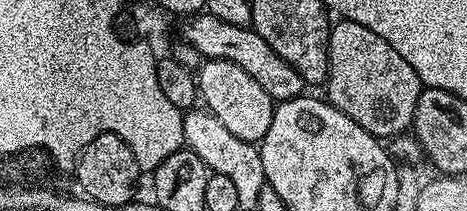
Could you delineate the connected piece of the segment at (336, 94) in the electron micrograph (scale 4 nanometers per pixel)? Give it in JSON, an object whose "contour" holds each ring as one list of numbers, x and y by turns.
{"contour":[[339,19,331,23,324,96,333,108,348,114,352,122,379,138,403,135,414,123,416,102,423,87,416,70,380,34,372,34,360,22]]}

